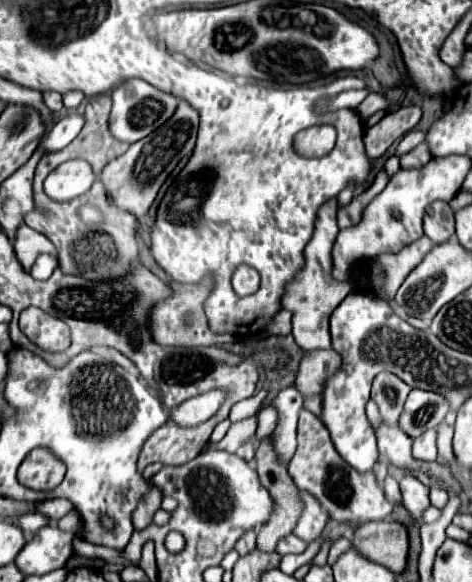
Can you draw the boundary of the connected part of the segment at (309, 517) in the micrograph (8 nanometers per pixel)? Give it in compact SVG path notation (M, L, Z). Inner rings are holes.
M301 491L301 497L303 497L303 501L305 501L305 511L303 511L303 515L301 515L297 527L293 529L293 533L309 544L321 537L323 529L327 527L329 517L327 517L327 513L321 509L319 501L315 501L313 495L309 495L307 491Z

